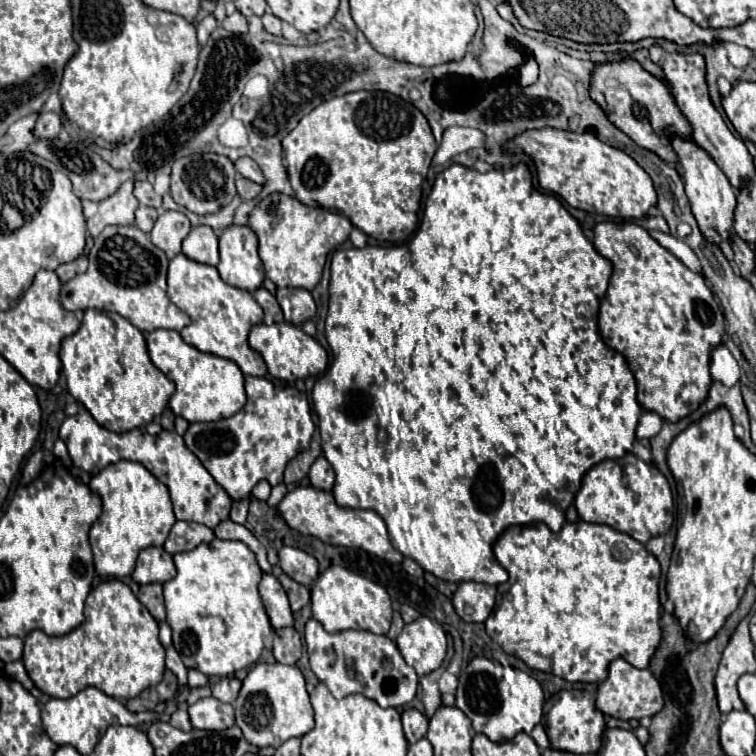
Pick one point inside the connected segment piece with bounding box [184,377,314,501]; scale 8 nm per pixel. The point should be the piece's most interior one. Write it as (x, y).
(274, 426)

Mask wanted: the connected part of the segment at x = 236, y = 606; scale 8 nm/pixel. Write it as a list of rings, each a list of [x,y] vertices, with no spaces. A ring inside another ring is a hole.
[[[212,539],[210,543],[202,543],[198,545],[196,549],[192,551],[184,551],[184,553],[176,553],[174,557],[174,567],[176,567],[176,575],[164,583],[164,605],[166,605],[166,621],[168,625],[172,627],[172,641],[174,641],[174,647],[176,651],[180,653],[182,661],[186,667],[194,667],[198,671],[202,671],[204,675],[216,675],[216,677],[226,677],[226,675],[232,675],[234,671],[238,669],[244,669],[244,667],[250,667],[252,663],[258,661],[262,649],[264,649],[264,641],[266,637],[270,637],[272,633],[272,627],[270,627],[270,621],[268,621],[268,615],[266,615],[266,609],[262,605],[262,599],[258,595],[258,583],[262,579],[262,569],[258,567],[258,561],[256,561],[256,555],[254,551],[242,543],[242,541],[224,541],[224,539]]]

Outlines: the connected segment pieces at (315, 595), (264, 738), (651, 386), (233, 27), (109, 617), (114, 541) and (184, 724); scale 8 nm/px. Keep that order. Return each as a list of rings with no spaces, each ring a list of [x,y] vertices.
[[[328,567],[318,575],[310,589],[312,593],[312,617],[324,625],[328,633],[344,629],[364,629],[376,635],[386,635],[392,619],[392,601],[384,587],[344,567]]]
[[[258,663],[242,681],[238,699],[234,701],[236,723],[246,741],[256,747],[280,747],[290,737],[302,737],[314,727],[314,709],[308,699],[306,681],[298,667],[282,663]]]
[[[632,221],[620,225],[600,223],[594,229],[594,247],[614,265],[608,291],[600,301],[598,331],[606,345],[626,357],[636,377],[640,407],[658,413],[664,421],[676,423],[682,417],[694,413],[708,397],[708,389],[712,385],[710,353],[722,343],[724,315],[704,277],[692,273],[668,249],[652,239],[644,227]]]
[[[236,11],[234,15],[230,15],[222,21],[222,27],[226,31],[232,31],[232,33],[246,33],[248,31],[248,21],[240,11]]]
[[[110,579],[100,583],[96,589],[90,591],[84,607],[86,621],[62,637],[46,635],[44,631],[32,631],[24,639],[24,665],[28,675],[32,677],[34,685],[50,697],[68,699],[82,691],[88,685],[94,685],[102,693],[116,697],[116,699],[132,699],[140,695],[144,689],[158,685],[164,675],[164,647],[158,639],[158,621],[148,613],[146,607],[134,597],[130,587],[118,579]]]
[[[134,461],[104,467],[88,485],[102,501],[102,513],[88,533],[94,569],[102,577],[126,577],[134,571],[138,553],[146,547],[160,547],[176,523],[168,489],[142,463]]]
[[[174,711],[172,717],[170,717],[170,725],[172,725],[172,727],[178,727],[178,729],[182,729],[182,731],[190,731],[190,729],[192,729],[186,711]]]

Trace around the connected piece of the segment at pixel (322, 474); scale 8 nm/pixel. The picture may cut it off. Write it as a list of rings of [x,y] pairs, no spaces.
[[[320,455],[320,457],[314,461],[314,465],[310,467],[308,477],[310,477],[312,485],[314,485],[316,489],[322,489],[322,491],[332,491],[334,479],[336,479],[332,465],[330,465],[330,463],[326,461],[326,457],[322,457],[322,455]]]

